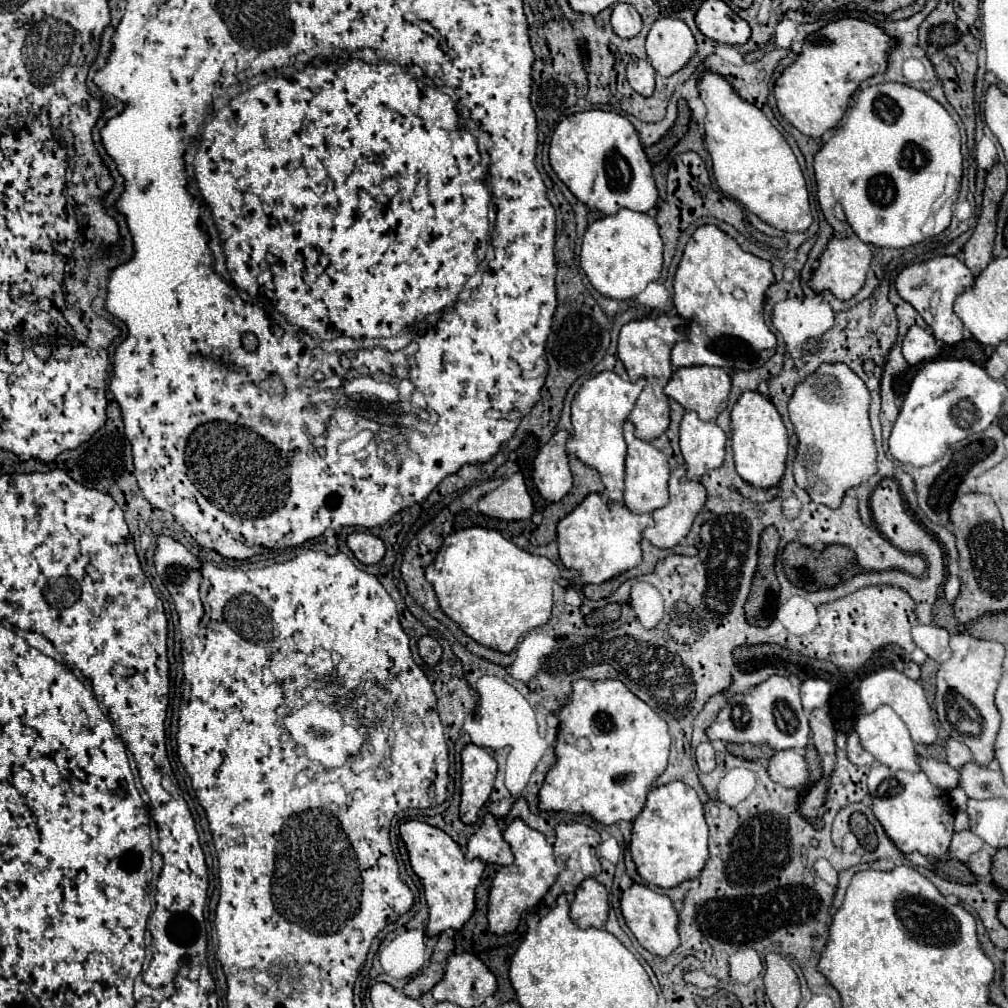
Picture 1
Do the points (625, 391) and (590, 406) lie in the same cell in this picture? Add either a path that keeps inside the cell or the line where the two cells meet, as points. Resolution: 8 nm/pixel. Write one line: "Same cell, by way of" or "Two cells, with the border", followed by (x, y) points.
Same cell, by way of (607, 398)

